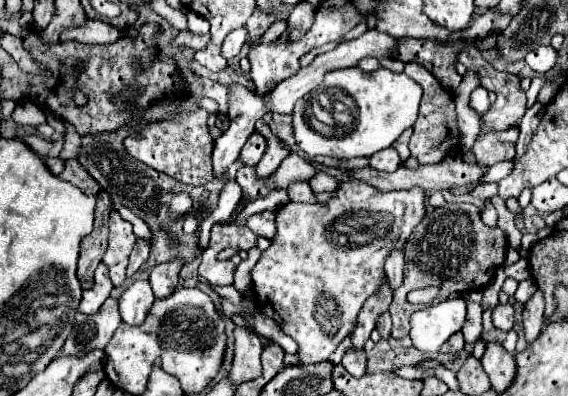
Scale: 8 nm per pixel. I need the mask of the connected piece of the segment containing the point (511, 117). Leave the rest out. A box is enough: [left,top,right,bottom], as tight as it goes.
[456,44,526,132]

